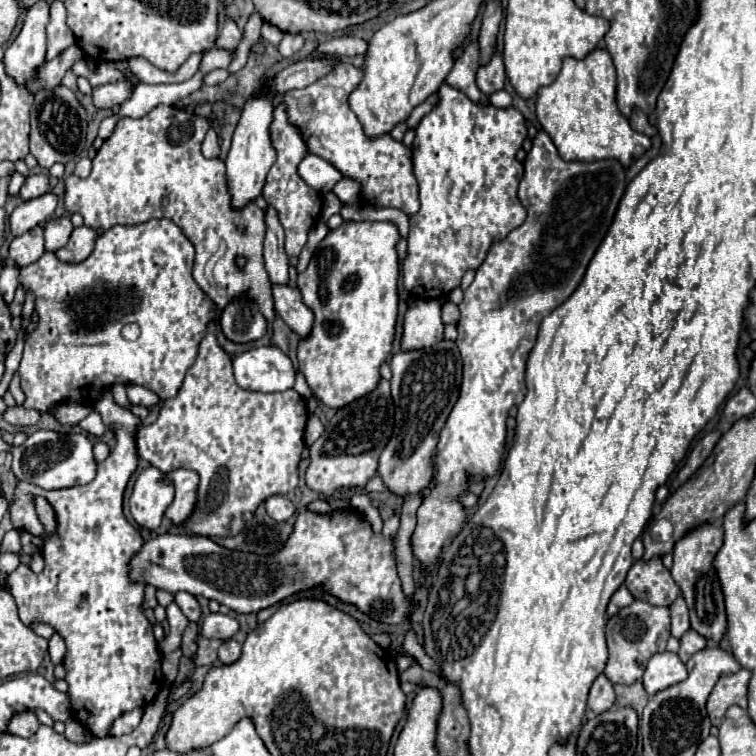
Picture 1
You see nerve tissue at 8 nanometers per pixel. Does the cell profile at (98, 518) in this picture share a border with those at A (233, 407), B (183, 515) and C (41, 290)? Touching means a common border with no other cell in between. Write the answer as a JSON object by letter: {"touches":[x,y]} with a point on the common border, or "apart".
{"A":{"touches":[134,442]},"B":"apart","C":{"touches":[100,398]}}

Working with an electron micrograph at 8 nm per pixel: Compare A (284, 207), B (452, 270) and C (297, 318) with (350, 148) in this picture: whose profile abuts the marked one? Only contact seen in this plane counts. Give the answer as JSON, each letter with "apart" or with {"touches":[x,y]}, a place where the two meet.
{"A":{"touches":[295,126]},"B":{"touches":[418,184]},"C":"apart"}

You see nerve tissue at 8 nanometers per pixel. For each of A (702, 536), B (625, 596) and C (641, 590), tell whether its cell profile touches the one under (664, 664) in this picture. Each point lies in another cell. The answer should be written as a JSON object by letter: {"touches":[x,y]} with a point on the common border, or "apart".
{"A":"apart","B":"apart","C":"apart"}

